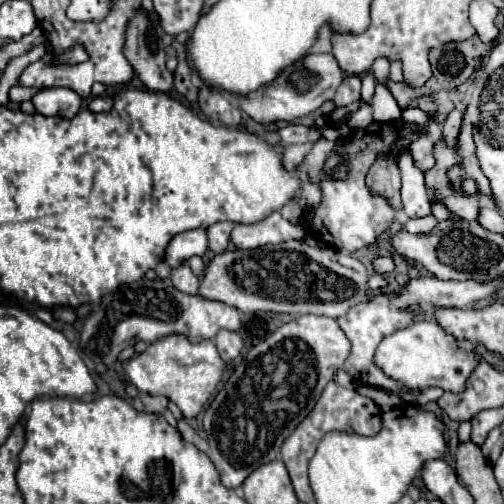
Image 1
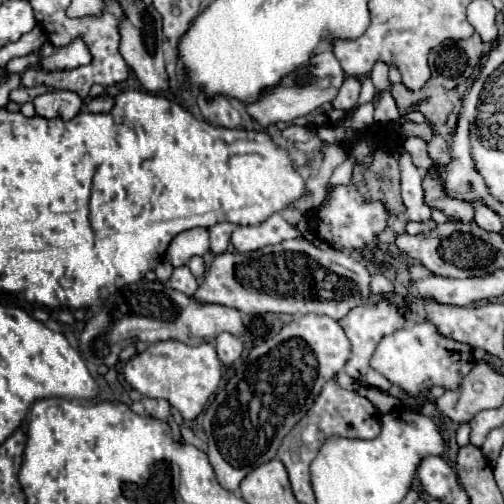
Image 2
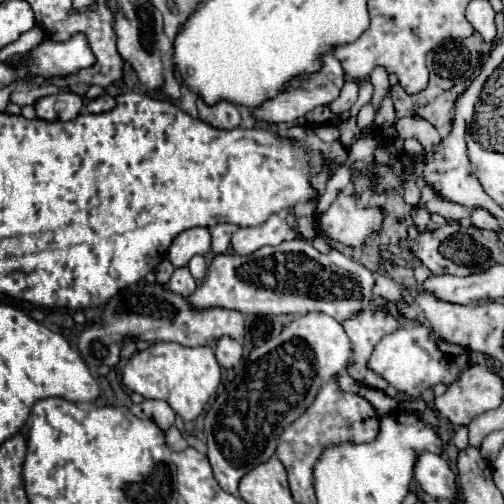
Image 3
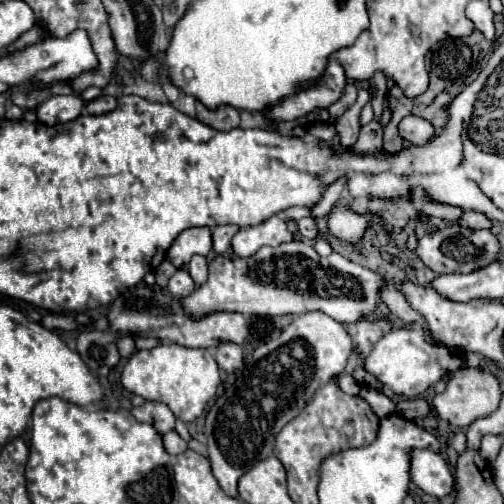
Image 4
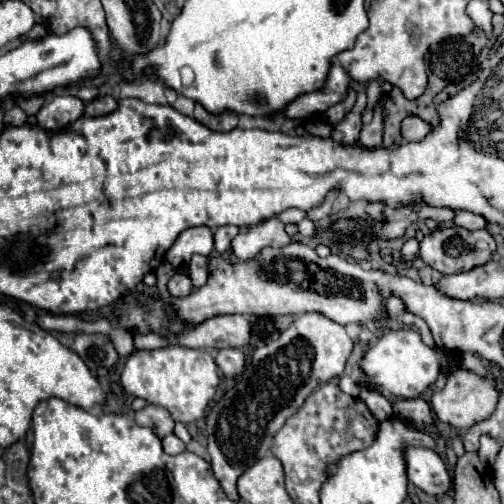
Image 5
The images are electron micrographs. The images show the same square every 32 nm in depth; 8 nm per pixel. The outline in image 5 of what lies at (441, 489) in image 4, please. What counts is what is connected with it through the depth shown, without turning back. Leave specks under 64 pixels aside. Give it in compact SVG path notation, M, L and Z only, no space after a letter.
M406 448L408 480L426 494L446 494L452 488L452 478L442 458L428 448Z

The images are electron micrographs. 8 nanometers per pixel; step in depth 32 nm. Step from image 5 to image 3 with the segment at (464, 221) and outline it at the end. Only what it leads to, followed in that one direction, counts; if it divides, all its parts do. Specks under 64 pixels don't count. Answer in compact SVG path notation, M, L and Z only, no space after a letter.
M474 208L470 222L472 222L472 226L476 226L476 228L498 230L498 218L492 216L492 214L490 214L488 210L484 210L484 208Z

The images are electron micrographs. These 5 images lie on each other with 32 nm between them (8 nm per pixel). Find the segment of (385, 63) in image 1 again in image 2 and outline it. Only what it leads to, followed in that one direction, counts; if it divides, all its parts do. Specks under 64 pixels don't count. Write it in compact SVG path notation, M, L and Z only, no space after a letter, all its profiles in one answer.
M376 62L374 68L372 68L372 74L370 74L374 86L378 90L388 90L390 88L390 80L388 80L388 64L384 62Z

